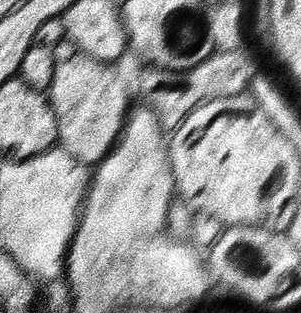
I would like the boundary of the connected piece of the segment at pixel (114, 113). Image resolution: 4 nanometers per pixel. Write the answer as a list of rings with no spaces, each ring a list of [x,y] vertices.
[[[69,40],[54,47],[54,55],[56,73],[54,73],[48,97],[58,125],[57,145],[66,150],[68,156],[76,156],[76,160],[80,160],[85,166],[97,167],[98,163],[103,162],[112,153],[118,139],[122,137],[122,131],[126,129],[126,120],[132,113],[130,86],[122,79],[117,65],[88,56]]]

